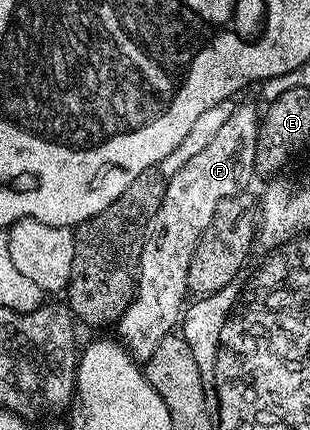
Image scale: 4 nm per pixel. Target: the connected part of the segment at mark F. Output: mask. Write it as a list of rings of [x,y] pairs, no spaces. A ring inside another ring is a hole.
[[[235,104],[230,110],[228,123],[220,127],[212,143],[208,143],[200,155],[192,155],[192,159],[166,181],[164,199],[142,238],[134,299],[116,322],[117,340],[135,361],[144,363],[152,359],[156,347],[160,347],[160,339],[171,336],[179,328],[188,298],[188,267],[198,242],[215,224],[214,216],[222,201],[244,192],[246,184],[256,177],[254,160],[259,124],[260,109],[254,105]]]

